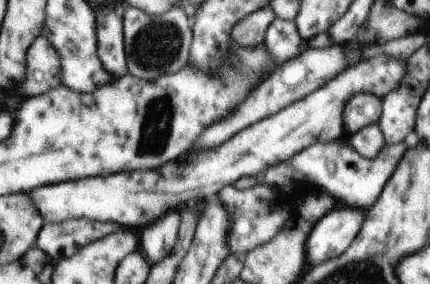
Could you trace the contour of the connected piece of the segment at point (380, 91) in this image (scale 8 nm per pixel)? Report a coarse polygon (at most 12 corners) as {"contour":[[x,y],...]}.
{"contour":[[386,54],[245,127],[183,167],[49,184],[27,195],[47,223],[143,228],[171,209],[345,133],[352,95],[405,75]]}

